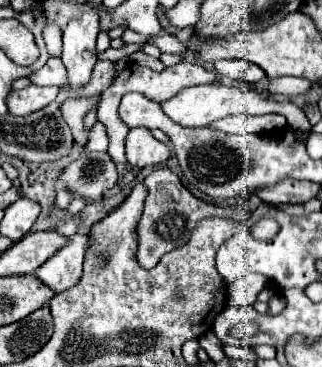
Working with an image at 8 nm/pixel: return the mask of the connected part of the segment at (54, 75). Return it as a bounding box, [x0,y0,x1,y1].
[28,58,66,86]

